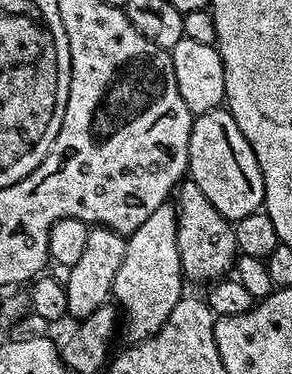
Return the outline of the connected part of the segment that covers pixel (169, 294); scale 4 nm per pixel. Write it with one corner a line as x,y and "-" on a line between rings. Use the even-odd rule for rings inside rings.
167,203
156,207
156,211
126,237
124,263
120,263
120,271
116,271
112,297
120,310
121,324
126,324
127,342
137,343
156,335
168,315
172,315
172,307
183,299
184,278
176,243
177,230
178,210

